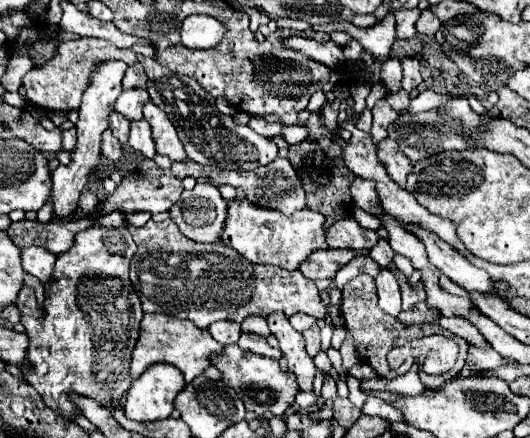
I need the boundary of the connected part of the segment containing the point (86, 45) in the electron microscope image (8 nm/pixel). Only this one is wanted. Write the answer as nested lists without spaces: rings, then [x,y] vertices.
[[[78,38],[78,40],[68,40],[62,42],[56,50],[56,54],[44,62],[42,66],[36,66],[34,70],[30,70],[22,84],[26,88],[26,98],[42,108],[44,112],[70,112],[76,110],[80,106],[80,98],[84,94],[84,86],[88,86],[88,74],[92,72],[92,66],[96,66],[96,62],[104,62],[104,60],[124,60],[128,66],[138,62],[136,54],[132,50],[120,50],[116,46],[112,46],[110,42],[98,40],[98,38]]]

